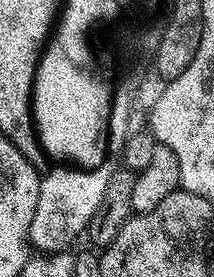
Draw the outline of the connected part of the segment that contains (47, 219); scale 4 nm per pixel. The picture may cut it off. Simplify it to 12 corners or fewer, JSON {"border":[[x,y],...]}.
{"border":[[116,164],[50,167],[28,243],[66,251],[89,227]]}

